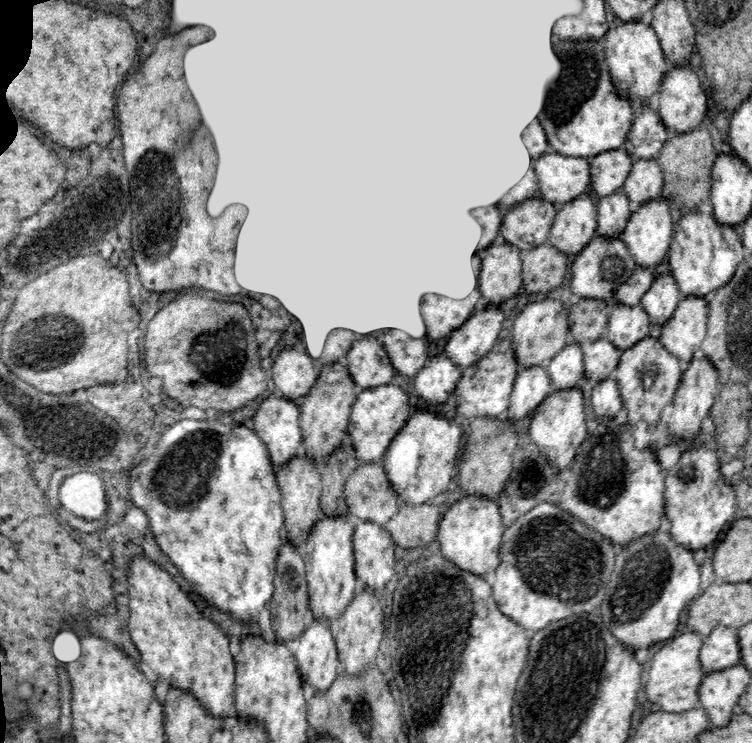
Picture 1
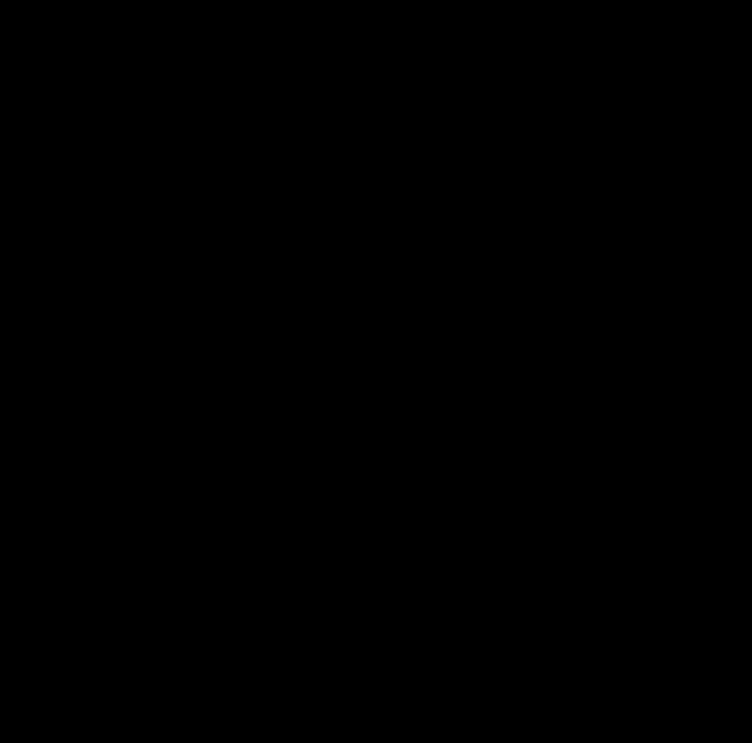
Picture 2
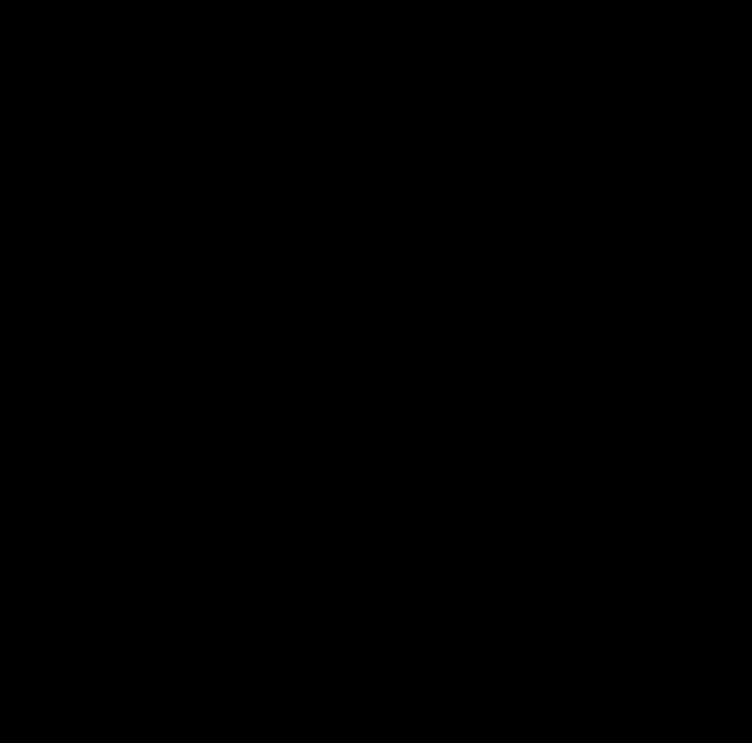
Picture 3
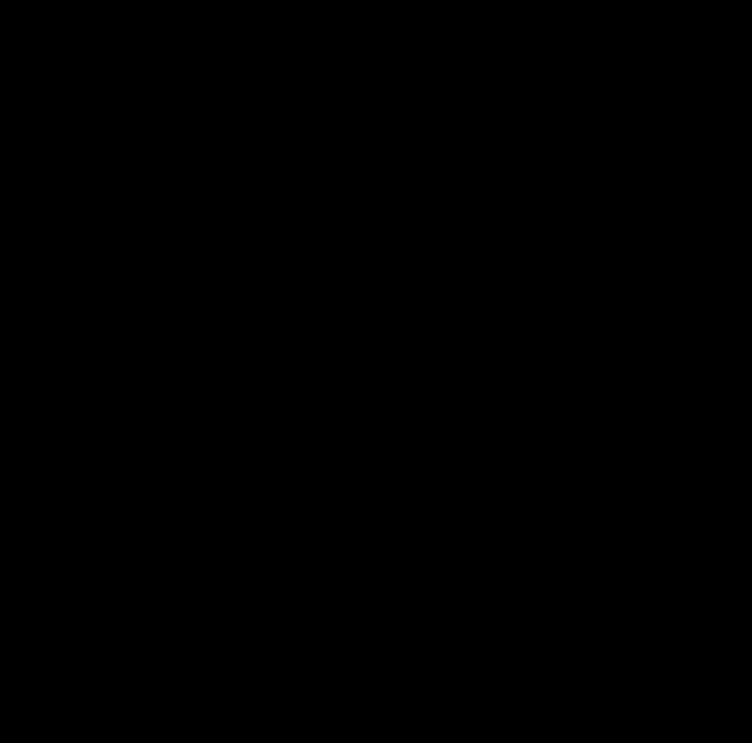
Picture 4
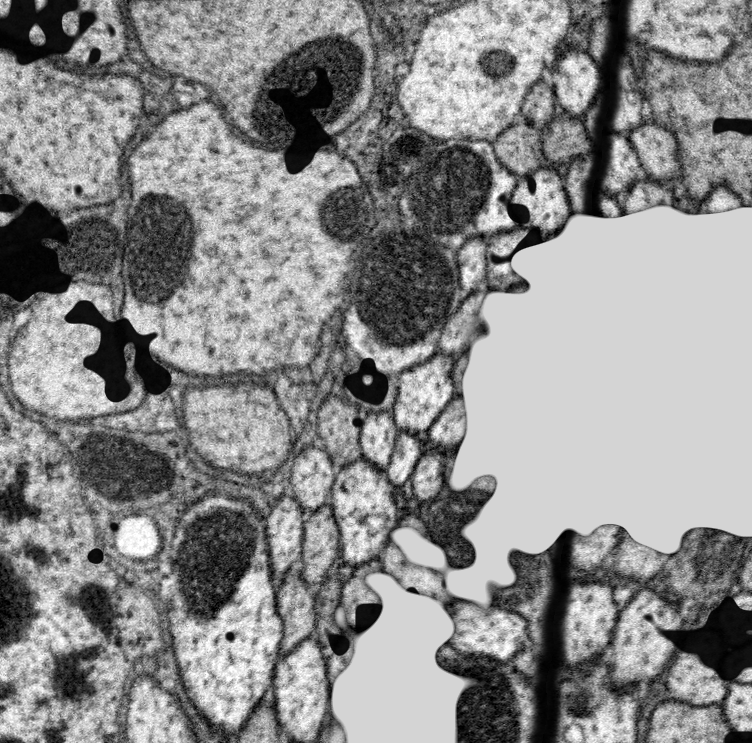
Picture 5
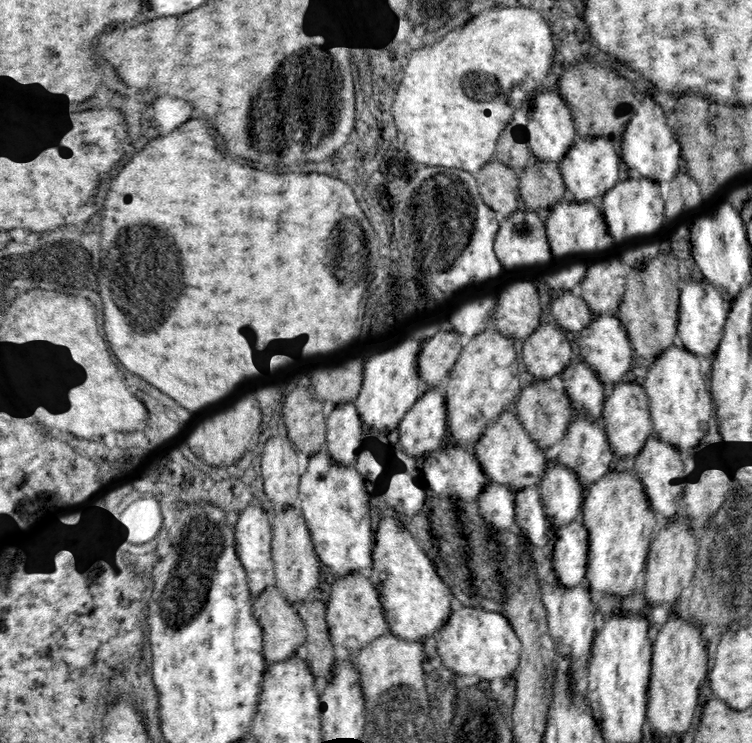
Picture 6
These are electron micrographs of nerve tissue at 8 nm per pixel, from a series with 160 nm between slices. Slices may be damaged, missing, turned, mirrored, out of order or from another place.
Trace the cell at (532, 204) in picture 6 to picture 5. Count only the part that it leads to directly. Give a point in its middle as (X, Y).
(565, 140)

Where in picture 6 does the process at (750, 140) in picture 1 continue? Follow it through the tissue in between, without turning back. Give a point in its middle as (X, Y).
(721, 249)

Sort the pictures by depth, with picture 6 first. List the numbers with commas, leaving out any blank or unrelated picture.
6, 5, 1

